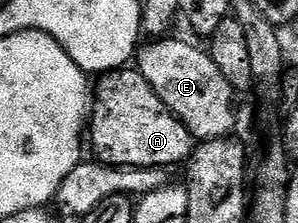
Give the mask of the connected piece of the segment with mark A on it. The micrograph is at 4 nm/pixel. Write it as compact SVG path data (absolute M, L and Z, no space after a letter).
M106 73L92 91L92 106L88 112L88 147L94 150L93 158L97 162L105 163L107 167L125 167L127 169L141 169L153 167L155 169L171 169L179 163L185 164L189 160L196 140L188 129L178 122L176 116L168 110L141 74L122 75L126 73Z

